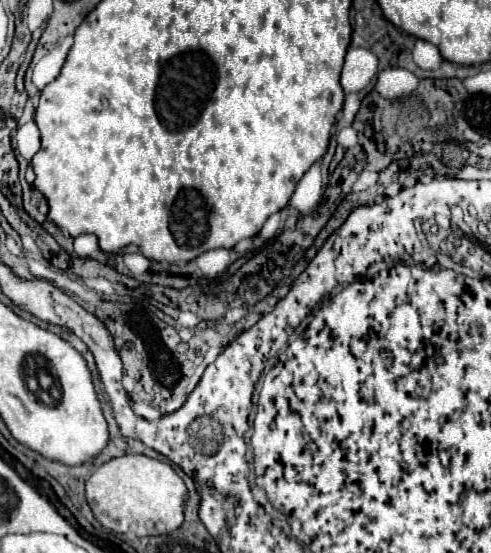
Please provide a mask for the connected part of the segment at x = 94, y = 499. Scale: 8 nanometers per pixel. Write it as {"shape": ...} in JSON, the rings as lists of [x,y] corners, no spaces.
{"shape":[[[127,454],[121,458],[113,458],[99,466],[87,480],[85,484],[85,494],[87,502],[95,514],[95,520],[113,532],[125,534],[133,532],[135,536],[159,536],[159,534],[169,534],[177,530],[183,524],[183,506],[185,506],[185,494],[187,486],[185,482],[175,474],[175,470],[159,460],[147,458],[143,454]]]}

